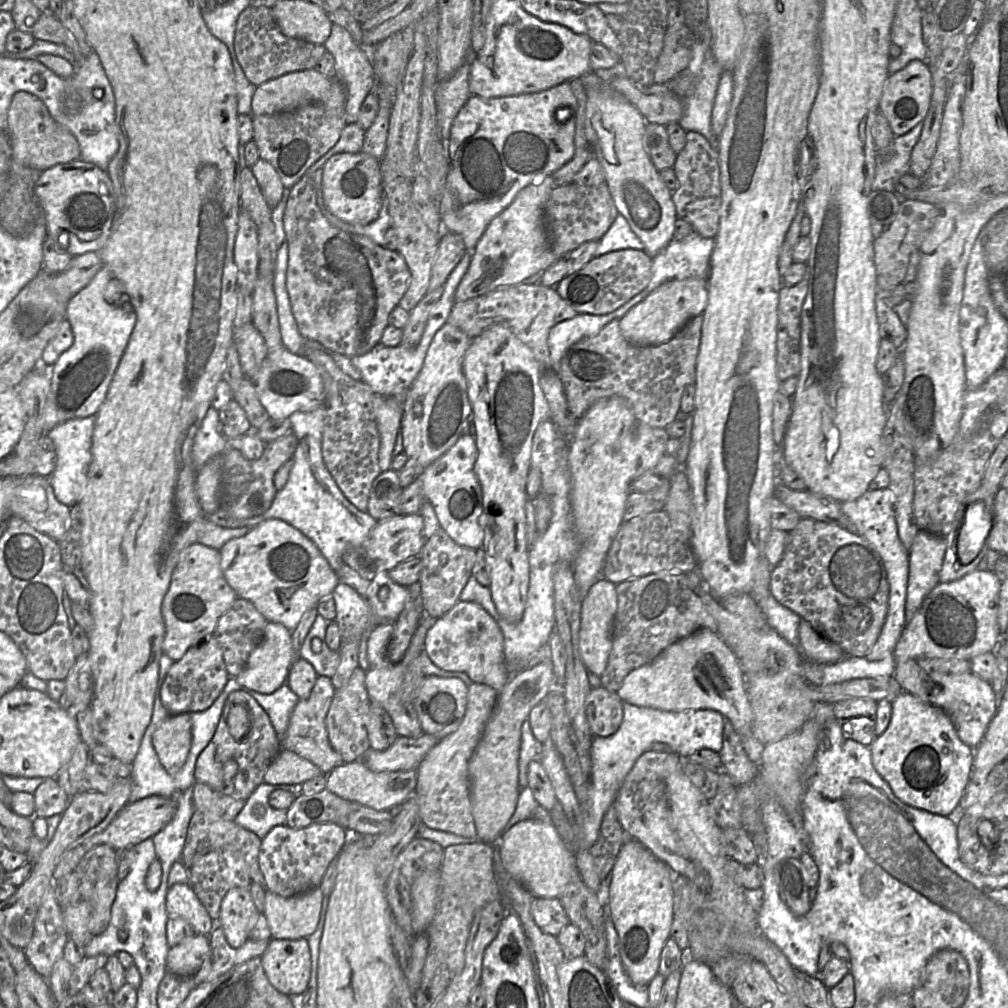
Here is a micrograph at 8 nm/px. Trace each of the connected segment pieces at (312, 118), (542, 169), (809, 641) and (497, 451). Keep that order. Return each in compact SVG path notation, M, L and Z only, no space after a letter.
M332 79L325 98L294 110L253 116L253 140L259 157L268 161L278 173L283 186L291 188L320 157L339 140L346 124L347 91L344 84Z
M569 81L539 92L500 98L472 95L453 120L447 142L450 171L446 190L455 198L455 206L443 216L443 229L461 235L467 250L472 252L490 222L513 202L521 189L552 175L573 157L577 107Z
M804 619L800 621L798 635L798 648L806 660L818 664L833 664L847 657L838 644L823 637Z
M495 324L472 339L463 359L463 372L467 381L471 419L475 427L478 450L474 471L479 479L483 511L479 524L484 531L482 549L489 567L492 600L500 615L512 623L521 620L526 606L529 580L529 544L526 538L526 481L531 468L532 440L537 427L551 420L550 408L543 394L540 378L543 367L532 350L505 324Z

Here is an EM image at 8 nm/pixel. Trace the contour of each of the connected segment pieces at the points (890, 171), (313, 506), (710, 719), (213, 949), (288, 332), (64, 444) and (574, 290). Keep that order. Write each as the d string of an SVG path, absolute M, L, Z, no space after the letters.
M919 123L908 133L894 137L888 150L877 155L872 190L896 193L899 178L910 173L911 153L920 138L922 126L923 123Z
M326 403L313 411L297 411L289 416L291 432L298 440L293 465L287 483L277 492L259 523L270 518L284 520L312 540L330 566L338 570L344 564L342 554L349 547L355 548L365 558L365 541L377 520L367 511L360 511L345 497L324 463L322 431L325 416Z
M623 703L623 720L619 730L609 737L594 737L592 742L590 749L592 774L586 786L581 788L582 795L587 800L574 817L577 826L574 851L590 849L596 843L602 820L613 804L618 789L639 757L651 750L653 744L668 745L671 752L683 760L703 748L719 753L723 746L725 720L721 713L712 709L687 709L674 712Z
M216 924L209 938L210 951L201 968L193 975L196 985L213 981L250 959L261 958L270 941L249 938L242 946L233 948L219 924Z
M284 241L277 250L273 281L279 329L282 345L290 352L301 356L304 355L304 350L308 346L304 344L304 339L298 331L297 323L292 313L289 294L286 289L287 263L288 245Z
M95 416L66 420L46 432L44 435L53 441L56 449L56 466L50 475L50 483L59 502L68 507L79 503L86 486L87 470L92 458L92 435Z
M627 248L611 251L594 257L579 271L568 274L555 288L577 313L609 314L647 287L652 276L652 259L644 250Z

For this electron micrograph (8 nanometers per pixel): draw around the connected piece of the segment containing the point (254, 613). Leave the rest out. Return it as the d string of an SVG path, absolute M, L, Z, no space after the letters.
M237 598L232 606L219 618L214 636L220 644L230 677L236 677L243 671L249 655L263 640L268 622L255 605L244 598Z

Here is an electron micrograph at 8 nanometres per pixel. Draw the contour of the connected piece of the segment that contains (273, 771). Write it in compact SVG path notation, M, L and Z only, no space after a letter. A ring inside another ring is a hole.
M281 749L268 767L263 782L302 785L321 774L322 771L309 760L290 750Z

